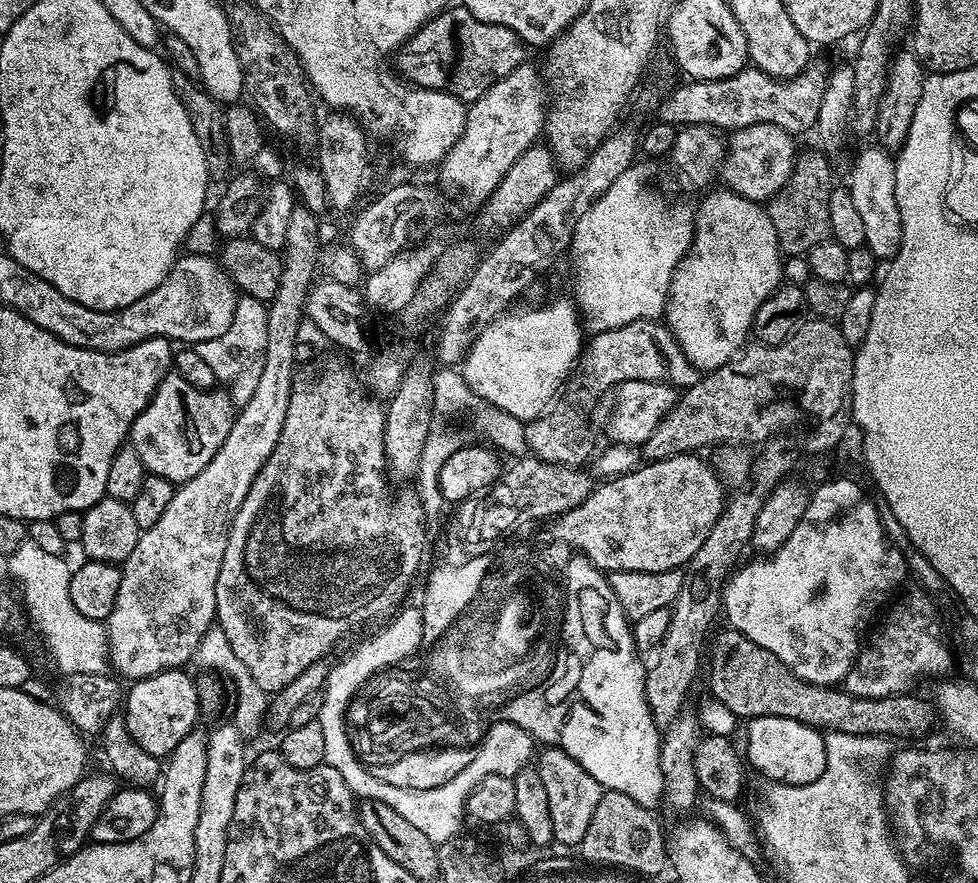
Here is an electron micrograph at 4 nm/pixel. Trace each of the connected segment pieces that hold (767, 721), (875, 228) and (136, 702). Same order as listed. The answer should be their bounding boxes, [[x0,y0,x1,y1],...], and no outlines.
[[746,716,826,785],[846,146,904,262],[122,668,202,758]]

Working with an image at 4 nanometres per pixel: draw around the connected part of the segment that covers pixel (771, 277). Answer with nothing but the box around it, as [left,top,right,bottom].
[663,190,782,373]

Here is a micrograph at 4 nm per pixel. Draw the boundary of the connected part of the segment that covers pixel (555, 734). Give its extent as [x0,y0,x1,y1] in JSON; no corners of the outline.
[508,554,664,809]

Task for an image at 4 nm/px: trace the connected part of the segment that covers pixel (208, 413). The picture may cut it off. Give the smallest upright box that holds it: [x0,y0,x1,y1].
[130,374,234,485]

